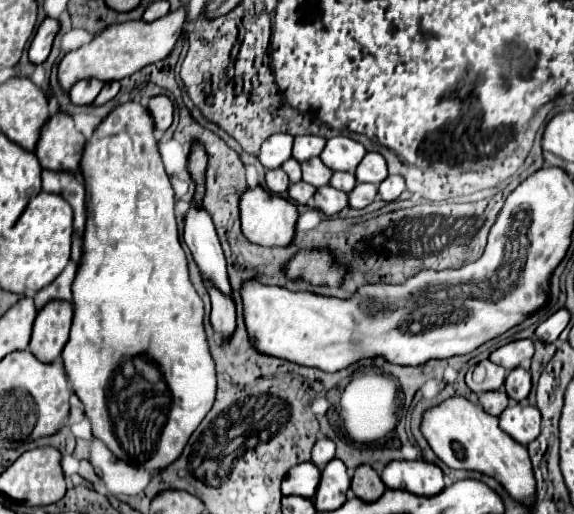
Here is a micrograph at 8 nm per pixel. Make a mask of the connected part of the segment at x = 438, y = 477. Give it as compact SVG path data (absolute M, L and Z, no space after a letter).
M392 461L382 471L382 481L388 489L402 489L420 497L438 495L444 485L440 467L428 461Z

